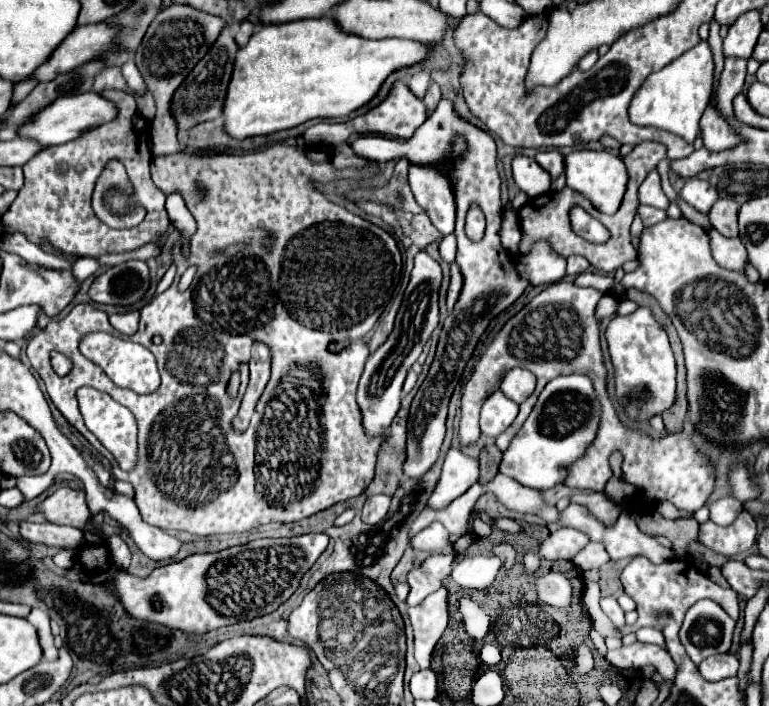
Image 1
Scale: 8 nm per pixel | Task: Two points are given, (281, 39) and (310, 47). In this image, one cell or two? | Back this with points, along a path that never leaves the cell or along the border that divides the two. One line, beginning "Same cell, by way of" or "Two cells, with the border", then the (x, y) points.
Same cell, by way of (295, 43)

